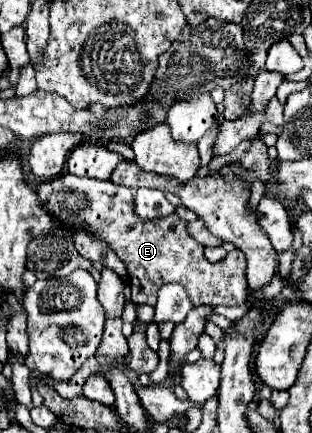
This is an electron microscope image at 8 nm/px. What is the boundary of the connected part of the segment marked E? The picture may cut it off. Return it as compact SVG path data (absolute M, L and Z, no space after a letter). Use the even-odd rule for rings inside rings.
M60 176L52 182L44 182L36 190L40 204L54 214L78 214L82 218L84 230L96 234L126 264L130 284L132 284L132 302L134 304L156 304L156 292L162 284L170 280L184 280L184 286L192 290L192 302L200 304L226 304L228 306L228 256L216 264L204 258L202 246L188 234L188 222L178 214L144 222L134 214L132 190L116 186L110 180L94 180L80 176Z

